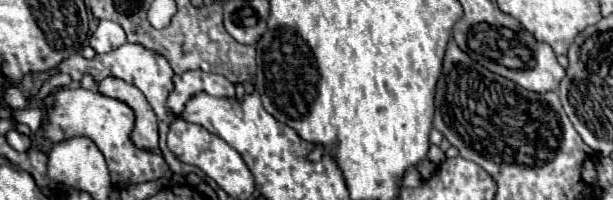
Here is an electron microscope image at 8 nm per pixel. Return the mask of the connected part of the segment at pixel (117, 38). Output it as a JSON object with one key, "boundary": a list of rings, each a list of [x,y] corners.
{"boundary":[[[100,21],[98,29],[90,37],[90,47],[96,53],[108,53],[126,43],[124,29],[114,21]]]}

